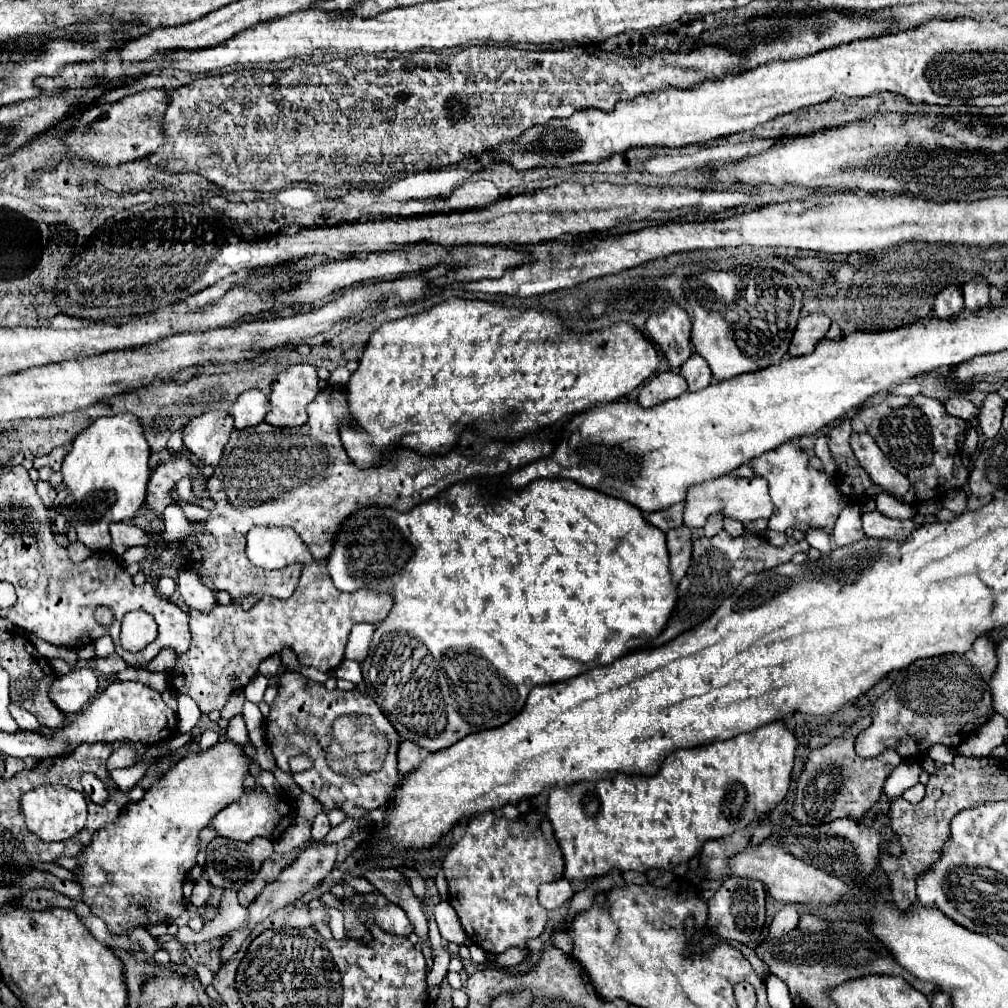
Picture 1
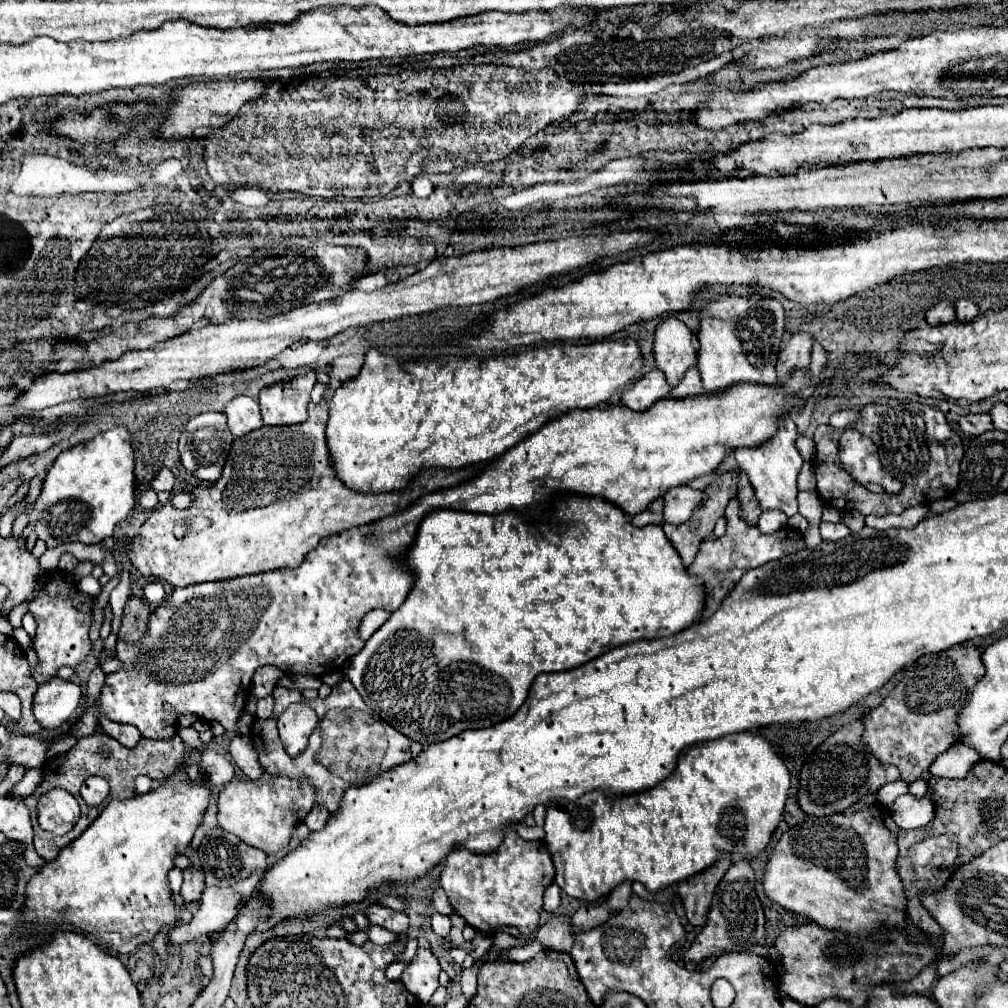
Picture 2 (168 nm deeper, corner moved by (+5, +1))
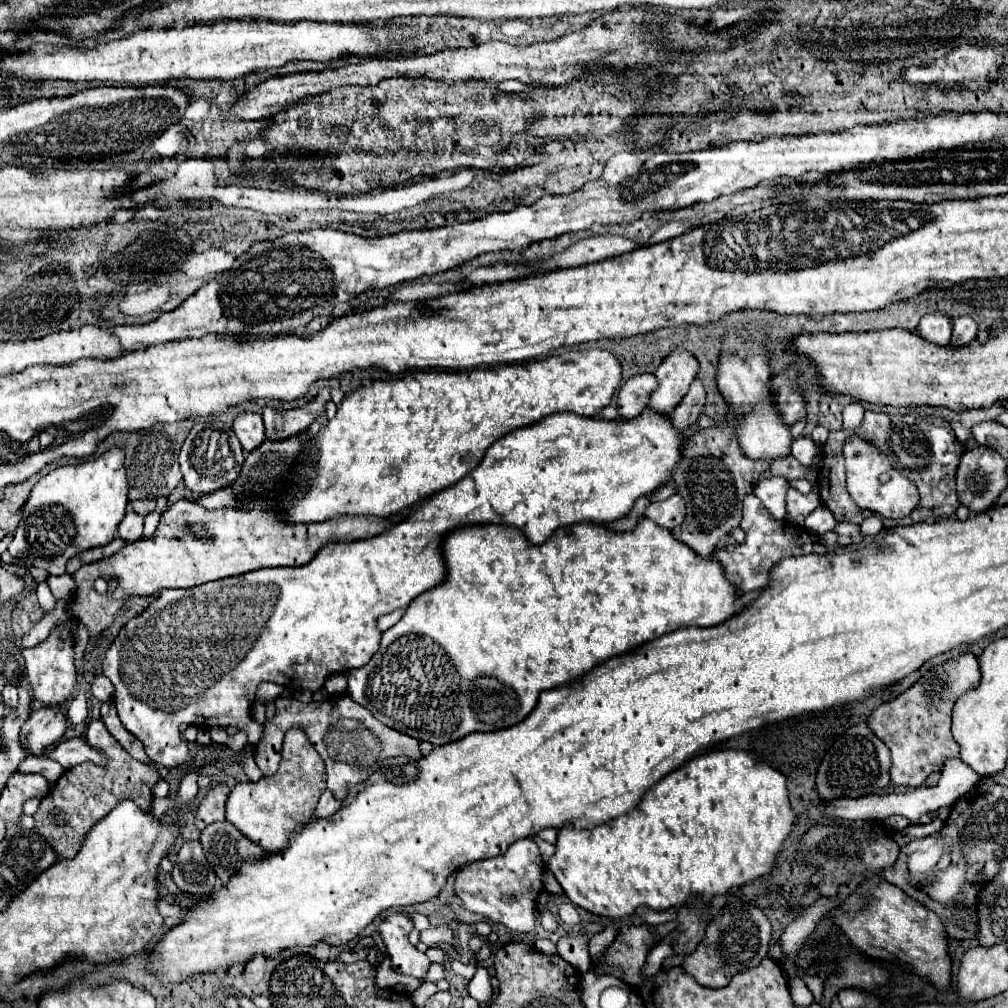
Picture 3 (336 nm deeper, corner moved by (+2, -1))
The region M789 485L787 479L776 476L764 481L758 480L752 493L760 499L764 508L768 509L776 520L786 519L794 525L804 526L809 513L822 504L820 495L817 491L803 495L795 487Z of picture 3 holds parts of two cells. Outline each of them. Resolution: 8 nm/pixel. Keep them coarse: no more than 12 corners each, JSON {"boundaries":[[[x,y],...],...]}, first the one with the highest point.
{"boundaries":[[[787,479],[758,480],[752,493],[776,520],[786,518]],[[786,491],[786,520],[804,526],[819,504],[820,495]]]}

